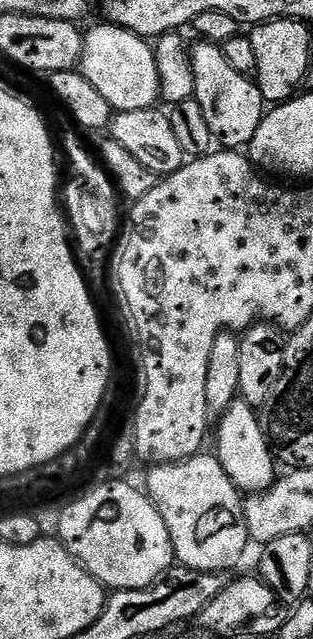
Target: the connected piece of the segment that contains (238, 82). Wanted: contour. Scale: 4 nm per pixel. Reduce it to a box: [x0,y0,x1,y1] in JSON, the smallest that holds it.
[189,41,267,148]

